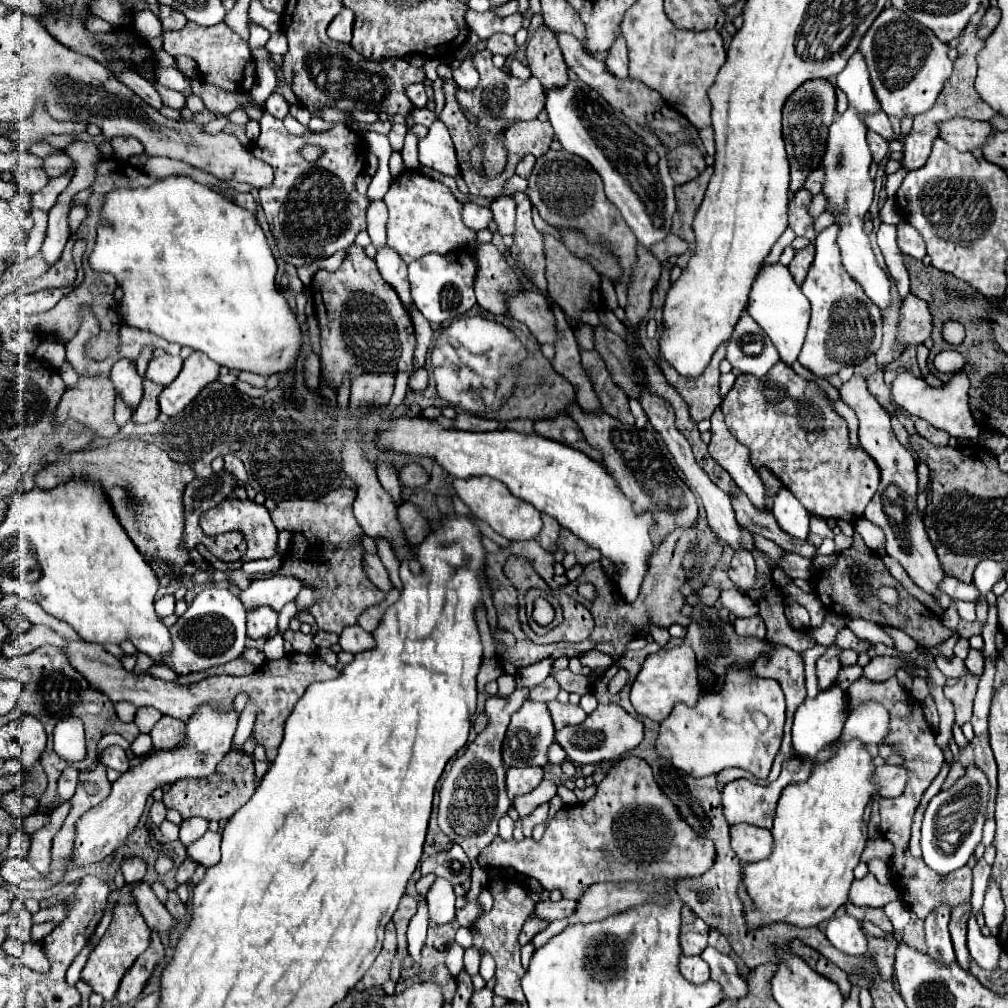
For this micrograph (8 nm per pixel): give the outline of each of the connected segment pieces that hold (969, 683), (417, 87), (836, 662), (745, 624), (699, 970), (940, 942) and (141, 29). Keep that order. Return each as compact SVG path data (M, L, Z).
M966 674L958 680L956 686L944 686L946 698L956 708L956 722L958 724L964 724L972 718L972 700L976 694L976 684L978 684L978 676Z
M412 84L406 88L406 96L410 98L410 102L416 106L416 108L424 108L428 98L426 98L426 92L424 92L424 84Z
M836 644L828 646L826 652L816 660L816 676L818 676L818 690L828 690L832 686L836 686L836 676L842 670L840 658L838 654L842 652L842 648L838 648Z
M756 614L750 618L736 618L734 620L734 630L738 636L754 636L754 638L766 638L766 626L764 620Z
M682 956L680 958L680 972L682 976L692 984L704 984L710 980L710 968L706 968L706 962L700 956Z
M936 908L928 918L926 918L926 946L928 946L928 956L934 962L940 962L944 966L950 966L956 962L954 956L954 946L948 934L948 920L950 920L950 908Z
M150 10L138 11L134 14L134 30L149 42L152 37L157 37L162 34L162 24L159 18Z

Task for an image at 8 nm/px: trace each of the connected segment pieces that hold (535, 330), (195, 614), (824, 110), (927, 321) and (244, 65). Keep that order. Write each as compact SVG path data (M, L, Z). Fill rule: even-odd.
M520 290L510 294L506 296L506 306L508 314L526 324L540 344L554 342L554 316L550 316L550 308L546 308L546 300L540 292Z
M206 588L192 600L188 610L170 628L174 652L170 652L170 668L178 674L202 672L206 668L226 664L238 658L246 642L246 608L228 588Z
M810 80L802 88L798 88L798 92L790 96L790 100L786 100L784 110L782 110L782 116L784 116L782 126L784 126L788 162L792 170L790 174L792 192L802 188L808 174L818 166L818 160L822 158L822 148L826 148L828 126L834 120L834 112L836 112L836 94L828 80Z
M912 292L904 298L902 320L898 342L900 350L906 350L910 344L920 344L932 336L932 314L924 300L918 300Z
M187 22L182 30L163 32L163 49L174 57L178 54L188 54L196 60L200 78L206 84L222 88L226 92L248 94L250 88L256 84L256 68L250 56L250 48L238 34L234 34L225 23L215 26L200 26L194 22Z

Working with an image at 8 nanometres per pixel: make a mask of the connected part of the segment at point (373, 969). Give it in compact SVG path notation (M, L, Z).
M390 922L386 926L386 940L384 940L382 950L380 950L376 962L364 974L364 978L356 984L356 990L366 990L366 988L372 988L372 986L382 986L388 980L394 952L396 952L396 930L394 930L394 924Z

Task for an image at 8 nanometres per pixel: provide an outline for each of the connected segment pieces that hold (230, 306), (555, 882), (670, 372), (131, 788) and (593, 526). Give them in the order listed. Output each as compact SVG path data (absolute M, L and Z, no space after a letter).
M176 174L176 176L168 176L168 178L158 180L156 184L148 186L148 188L116 188L116 190L108 192L100 218L102 220L98 226L96 246L88 258L88 264L94 272L112 274L116 278L116 284L122 288L122 309L118 310L118 314L121 314L123 323L142 328L142 330L150 330L168 342L176 342L180 346L190 346L194 350L200 350L208 358L218 362L220 366L228 366L228 368L236 368L236 370L248 370L248 372L266 374L266 376L278 372L286 384L290 382L288 372L292 370L294 360L296 360L298 350L300 350L300 328L298 328L298 322L296 322L288 302L276 290L276 282L274 282L276 260L268 248L266 236L264 236L256 216L250 210L240 208L230 200L224 200L222 194L218 194L216 190L212 190L200 182L196 182L190 176Z
M624 756L620 762L616 762L616 764L612 766L612 770L608 772L608 776L598 784L598 792L596 792L596 796L594 796L592 800L588 800L588 802L578 802L578 804L574 804L574 806L564 806L564 808L560 808L560 810L554 814L554 818L548 822L546 834L542 836L540 842L536 842L536 840L532 840L532 838L524 838L524 840L516 842L514 838L502 840L500 836L496 836L496 838L482 850L482 854L480 854L476 860L478 860L478 864L480 864L482 868L514 868L518 874L538 880L538 882L542 884L542 888L546 888L546 890L560 890L560 892L562 892L562 898L570 900L570 898L576 898L578 892L584 892L590 884L596 884L596 882L608 882L608 880L610 880L610 882L652 882L654 878L662 878L662 874L702 876L702 874L710 868L710 864L714 862L714 844L710 844L710 840L700 838L698 834L694 834L694 830L692 830L686 822L680 820L678 810L674 810L674 804L670 804L670 800L666 800L664 792L660 792L656 780L654 780L654 776L652 776L652 768L650 768L644 760L638 760L638 758L634 758L634 756Z
M728 342L720 344L718 350L714 352L708 368L696 376L696 378L686 378L686 376L680 376L664 358L662 354L658 354L658 366L660 370L664 372L666 380L678 388L678 392L682 394L682 398L688 402L690 406L690 414L696 422L704 420L704 418L710 418L712 412L722 404L722 396L720 396L720 362L726 358L726 348L728 348Z
M206 704L198 708L198 712L194 712L184 724L186 724L186 734L178 748L154 750L148 756L144 756L140 764L124 772L112 784L112 792L104 802L90 808L78 820L74 852L70 856L68 868L100 862L106 856L110 856L118 846L122 846L126 838L134 832L134 828L138 826L146 800L156 788L174 784L180 778L206 778L210 772L214 772L218 760L222 760L222 756L230 750L232 736L238 726L238 712L234 706L230 710L218 710Z
M392 418L384 422L378 444L406 454L430 456L448 474L456 478L490 476L508 486L508 490L530 502L536 510L550 514L562 528L568 528L582 538L590 548L608 558L616 570L616 586L620 594L634 602L640 586L648 574L650 558L656 554L650 530L656 528L652 510L636 512L630 498L626 498L602 462L590 460L584 452L566 444L546 440L538 434L526 436L512 430L494 432L462 432L446 430L426 418Z

